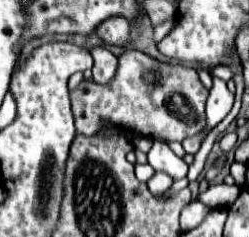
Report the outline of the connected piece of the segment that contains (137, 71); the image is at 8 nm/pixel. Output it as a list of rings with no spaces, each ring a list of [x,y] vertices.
[[[126,48],[120,56],[118,72],[110,86],[82,80],[72,92],[72,112],[78,134],[94,134],[102,120],[116,124],[122,130],[134,130],[150,138],[166,138],[182,142],[204,130],[204,104],[208,90],[202,86],[198,72],[182,64],[162,64],[138,50]]]

